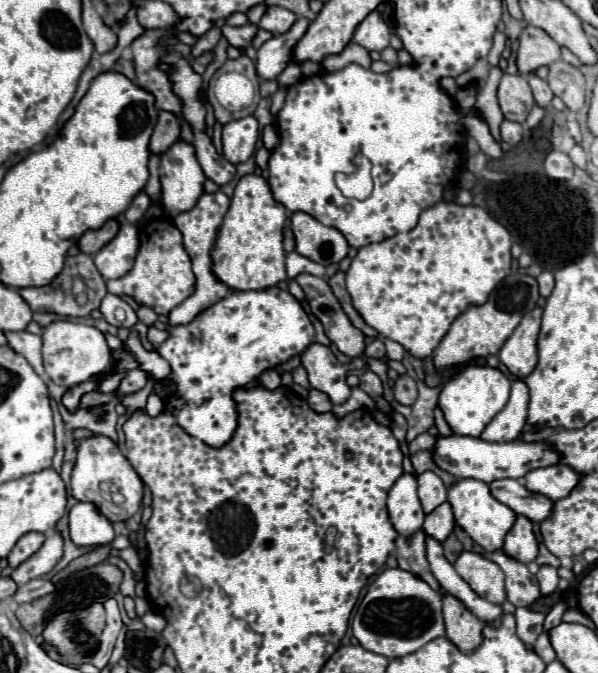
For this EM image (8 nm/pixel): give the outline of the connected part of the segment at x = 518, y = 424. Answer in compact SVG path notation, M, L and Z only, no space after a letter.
M514 380L506 408L500 414L496 414L496 418L484 428L480 438L488 440L488 442L516 440L526 424L528 400L530 400L530 396L528 396L528 386L524 384L524 380Z

